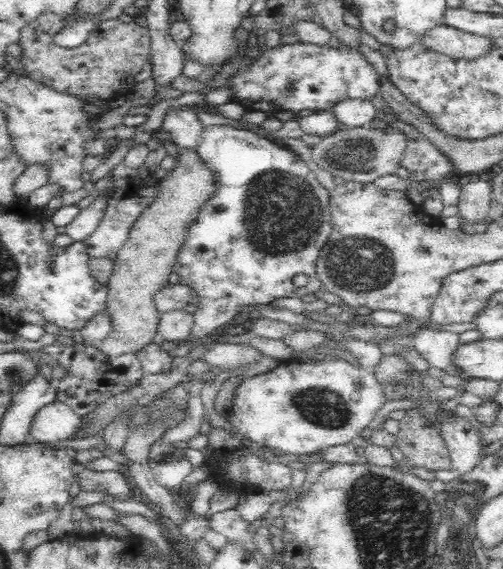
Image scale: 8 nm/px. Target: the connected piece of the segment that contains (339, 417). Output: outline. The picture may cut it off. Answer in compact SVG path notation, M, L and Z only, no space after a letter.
M343 359L325 360L314 364L299 361L281 362L274 369L253 375L249 378L243 378L235 387L233 396L233 406L230 409L227 419L229 420L229 424L231 424L231 428L238 435L247 438L251 442L255 442L258 447L270 447L281 451L283 454L295 455L318 453L321 450L351 443L355 438L360 437L361 432L371 424L375 417L377 417L377 413L388 402L387 394L385 394L381 382L375 377L373 369L355 366Z

